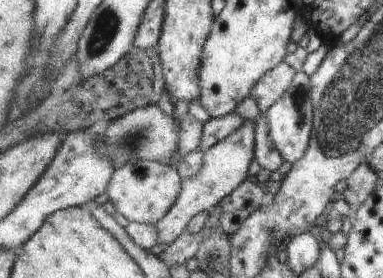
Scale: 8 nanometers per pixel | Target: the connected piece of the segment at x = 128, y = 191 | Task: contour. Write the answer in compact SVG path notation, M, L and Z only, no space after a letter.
M140 161L115 168L110 186L106 190L109 200L131 222L158 224L166 214L177 205L184 188L184 178L181 176L175 162L165 165L158 161Z

